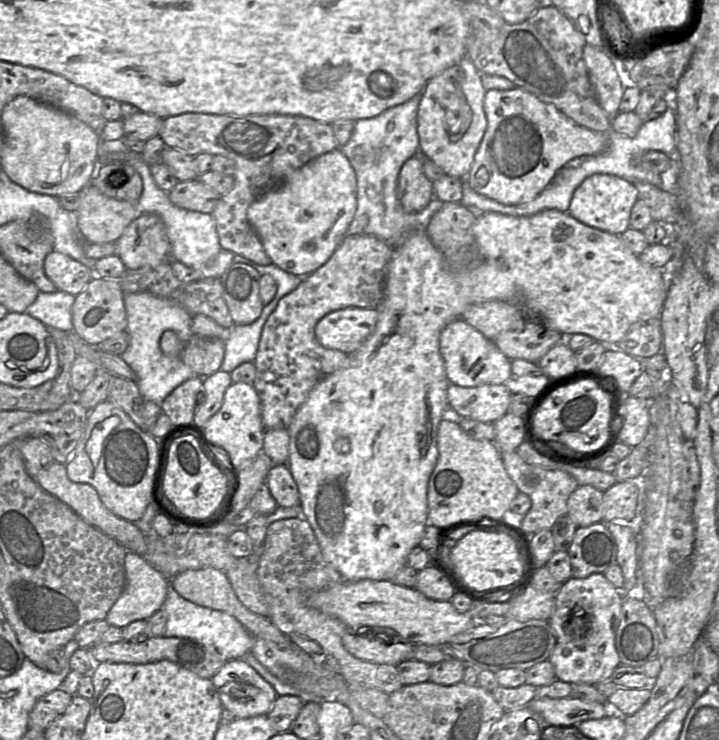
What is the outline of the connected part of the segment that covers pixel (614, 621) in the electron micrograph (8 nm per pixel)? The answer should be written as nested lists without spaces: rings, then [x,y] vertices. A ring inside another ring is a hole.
[[[593,573],[586,578],[569,578],[555,594],[555,604],[548,622],[556,637],[556,644],[549,657],[554,667],[556,679],[573,683],[585,683],[596,685],[609,680],[613,671],[621,664],[615,646],[616,631],[620,622],[620,614],[623,602],[622,593],[617,590],[604,576],[603,573]],[[585,613],[590,620],[590,628],[581,635],[573,635],[567,629],[567,624],[574,615]]]

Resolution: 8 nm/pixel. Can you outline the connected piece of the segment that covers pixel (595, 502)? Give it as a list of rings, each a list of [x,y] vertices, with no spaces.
[[[579,485],[567,501],[567,515],[578,527],[603,521],[603,492],[590,485]]]

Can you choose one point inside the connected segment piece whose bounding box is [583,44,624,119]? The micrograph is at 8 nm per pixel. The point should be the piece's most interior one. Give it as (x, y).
(602, 72)

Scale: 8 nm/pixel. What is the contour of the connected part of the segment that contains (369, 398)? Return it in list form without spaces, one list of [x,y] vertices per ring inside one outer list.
[[[556,209],[543,210],[531,216],[511,216],[497,212],[478,213],[472,232],[479,252],[479,262],[465,271],[454,272],[448,269],[441,252],[432,243],[426,231],[411,232],[394,247],[386,269],[384,298],[376,308],[378,320],[374,331],[357,351],[349,354],[347,365],[317,383],[295,413],[287,429],[290,437],[287,466],[298,486],[301,516],[311,525],[324,559],[341,574],[345,581],[392,580],[407,565],[409,553],[419,545],[424,536],[428,524],[428,482],[438,461],[438,427],[444,411],[449,406],[450,382],[440,352],[440,334],[447,324],[461,318],[469,305],[502,300],[517,309],[529,309],[533,314],[538,314],[538,317],[532,318],[533,322],[537,322],[541,327],[550,326],[560,331],[564,335],[564,341],[573,334],[581,333],[603,344],[616,344],[625,336],[629,328],[639,321],[660,318],[669,291],[669,276],[665,268],[656,268],[643,263],[638,255],[625,245],[620,235],[588,226],[567,212]]]

